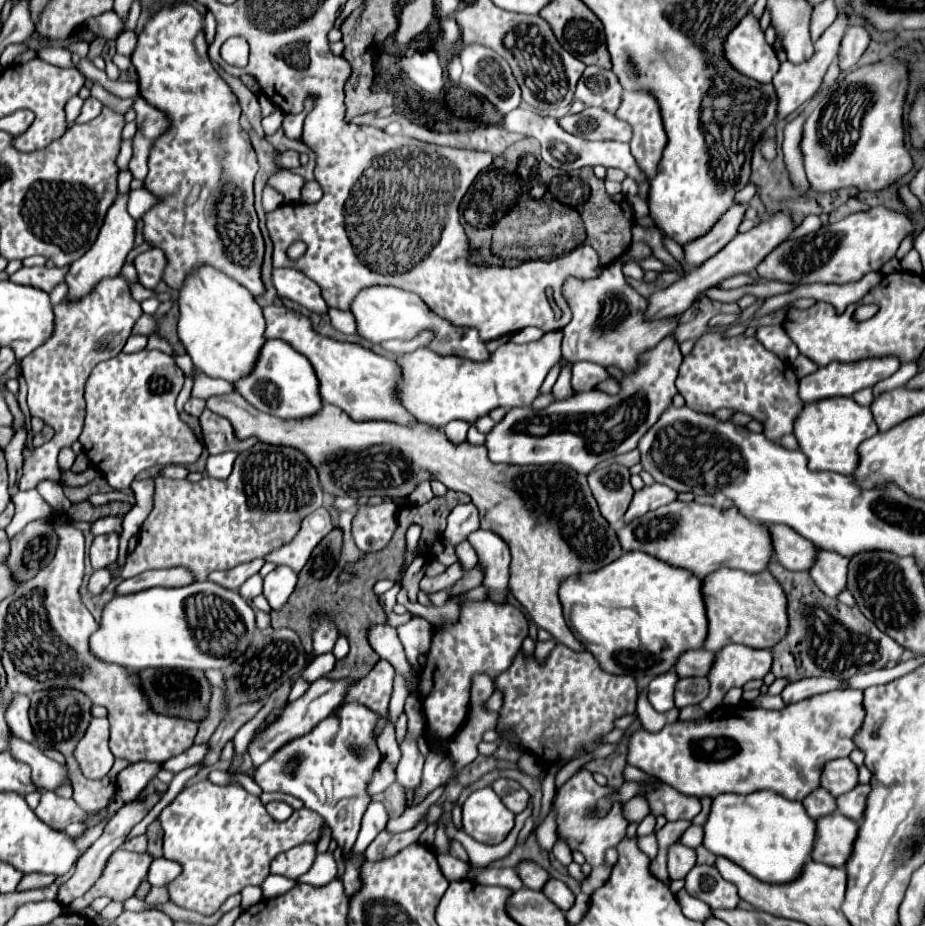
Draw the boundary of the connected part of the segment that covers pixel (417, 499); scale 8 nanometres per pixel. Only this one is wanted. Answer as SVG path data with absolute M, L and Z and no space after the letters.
M422 482L410 496L408 500L412 504L426 504L428 500L432 500L432 490L430 490L430 482Z

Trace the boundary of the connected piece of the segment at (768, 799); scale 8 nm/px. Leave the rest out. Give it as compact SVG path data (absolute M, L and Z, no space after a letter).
M760 790L748 796L724 794L712 798L708 820L704 822L702 844L716 856L724 856L758 880L770 884L792 882L812 854L816 842L816 822L804 812L800 802Z

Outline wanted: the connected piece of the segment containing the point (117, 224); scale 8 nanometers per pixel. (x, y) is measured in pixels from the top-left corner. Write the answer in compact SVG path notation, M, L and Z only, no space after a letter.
M128 196L116 198L116 202L112 204L112 208L108 210L108 214L104 218L96 244L92 244L92 248L80 260L74 260L70 264L70 268L66 272L66 280L64 280L68 284L68 296L64 300L78 300L80 296L88 296L88 292L92 292L92 288L100 280L120 276L120 268L124 266L124 260L134 246L134 226L136 226L134 218L126 212L126 202L128 202Z

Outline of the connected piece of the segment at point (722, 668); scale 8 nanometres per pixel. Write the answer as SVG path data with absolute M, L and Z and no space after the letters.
M728 644L716 652L716 660L708 672L710 692L698 704L704 712L712 712L722 706L724 694L734 686L744 686L748 680L764 678L770 672L772 654L770 650L752 650L740 644Z

